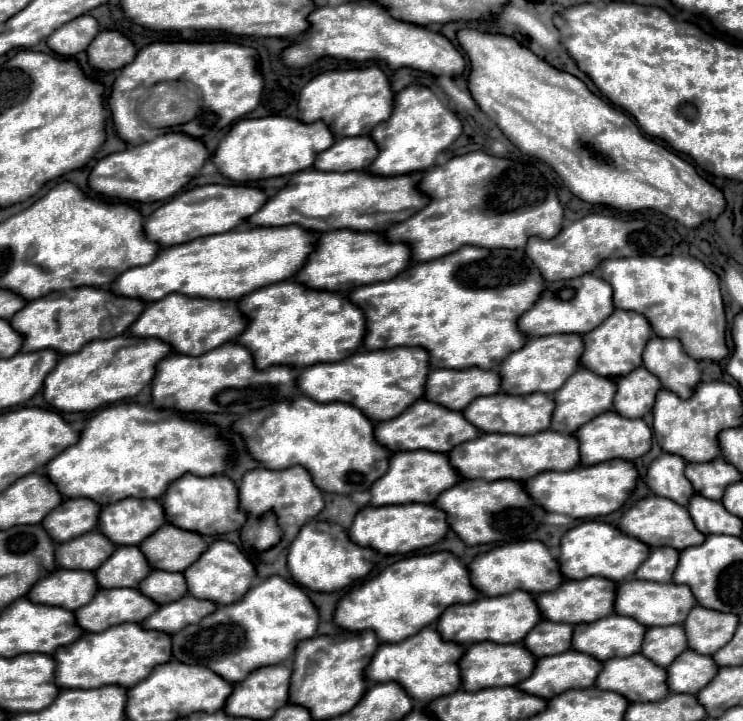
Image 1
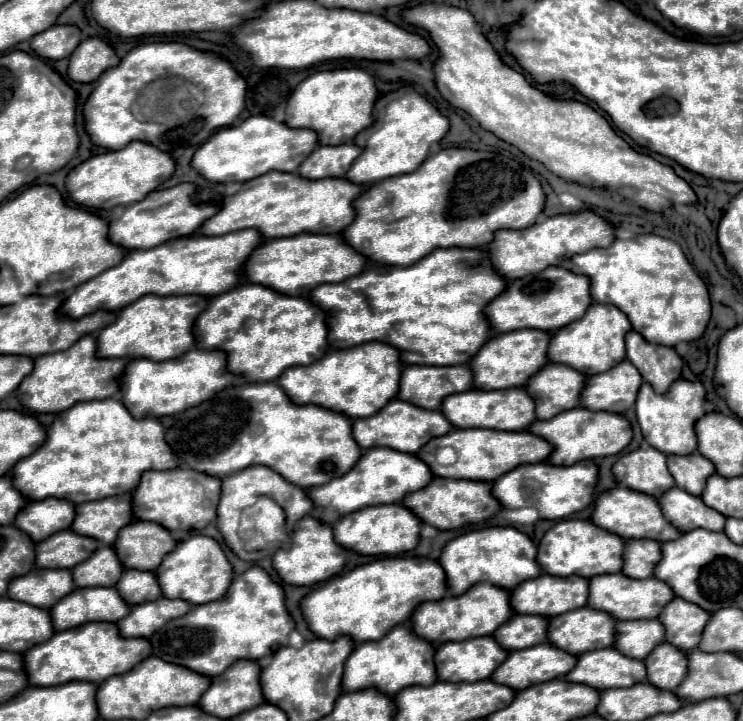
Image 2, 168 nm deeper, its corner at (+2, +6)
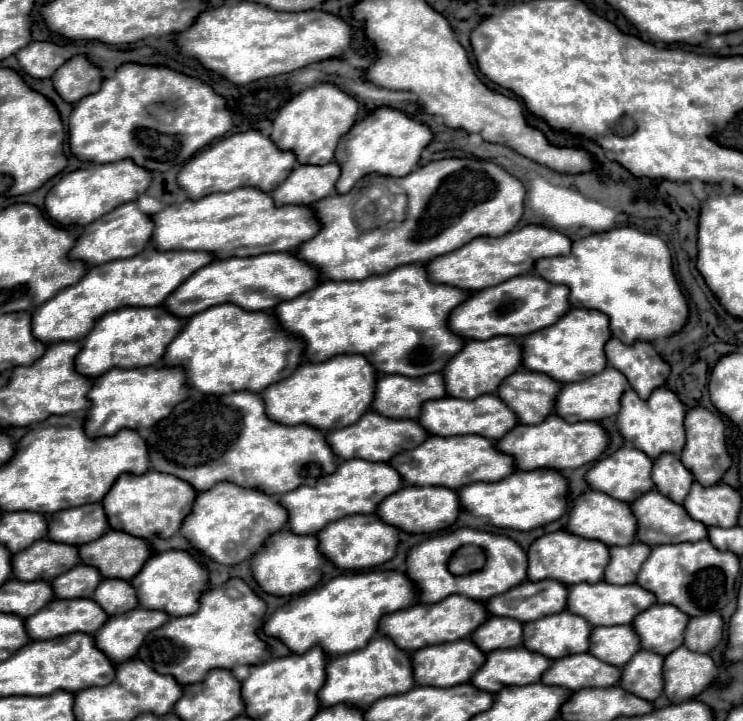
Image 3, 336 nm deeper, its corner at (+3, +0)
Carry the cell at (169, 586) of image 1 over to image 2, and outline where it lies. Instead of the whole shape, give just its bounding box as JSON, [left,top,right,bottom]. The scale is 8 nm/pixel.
[114,569,162,607]

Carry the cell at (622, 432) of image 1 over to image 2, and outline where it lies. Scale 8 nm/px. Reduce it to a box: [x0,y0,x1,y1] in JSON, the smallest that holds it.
[526,409,632,465]

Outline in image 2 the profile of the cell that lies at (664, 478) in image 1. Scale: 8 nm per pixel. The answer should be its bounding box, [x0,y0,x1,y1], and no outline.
[612,443,674,497]

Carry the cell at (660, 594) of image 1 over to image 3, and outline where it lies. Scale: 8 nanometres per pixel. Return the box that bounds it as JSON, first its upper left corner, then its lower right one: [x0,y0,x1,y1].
[567,581,655,627]

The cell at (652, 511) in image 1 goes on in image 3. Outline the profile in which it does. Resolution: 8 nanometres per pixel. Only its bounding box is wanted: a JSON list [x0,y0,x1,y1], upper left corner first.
[569,491,635,547]

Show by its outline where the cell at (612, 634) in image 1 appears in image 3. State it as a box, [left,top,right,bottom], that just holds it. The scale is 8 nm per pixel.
[523,611,591,659]

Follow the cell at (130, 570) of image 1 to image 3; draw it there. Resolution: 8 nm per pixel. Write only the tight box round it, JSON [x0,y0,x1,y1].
[51,565,101,599]

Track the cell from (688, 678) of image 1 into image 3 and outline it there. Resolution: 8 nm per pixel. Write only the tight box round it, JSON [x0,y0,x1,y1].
[621,651,663,701]

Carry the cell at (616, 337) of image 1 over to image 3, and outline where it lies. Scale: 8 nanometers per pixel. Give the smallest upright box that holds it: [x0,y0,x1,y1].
[523,309,611,383]

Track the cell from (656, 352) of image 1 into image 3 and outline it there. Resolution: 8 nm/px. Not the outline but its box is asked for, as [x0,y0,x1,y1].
[605,337,671,399]

